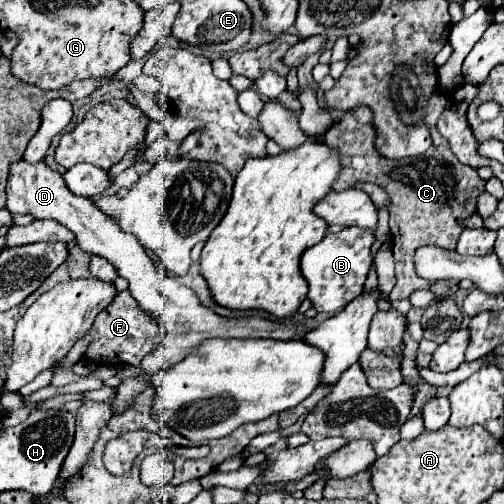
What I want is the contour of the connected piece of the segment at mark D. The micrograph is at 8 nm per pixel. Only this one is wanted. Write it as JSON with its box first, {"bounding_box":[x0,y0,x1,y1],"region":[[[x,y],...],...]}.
{"bounding_box":[7,160,309,414],"region":[[[17,160],[11,166],[9,182],[7,182],[7,210],[13,214],[31,214],[33,218],[53,218],[67,226],[75,236],[77,244],[89,252],[99,254],[107,258],[115,268],[117,274],[129,280],[129,292],[139,302],[139,306],[153,314],[167,330],[165,340],[159,348],[155,348],[151,354],[147,354],[141,362],[141,374],[131,376],[123,380],[115,388],[115,396],[107,402],[113,408],[113,414],[123,414],[135,398],[151,384],[153,374],[161,372],[169,366],[173,366],[177,360],[183,360],[189,356],[201,342],[209,338],[301,338],[309,332],[305,324],[291,324],[291,322],[275,322],[261,316],[249,316],[249,318],[225,318],[215,314],[211,308],[203,306],[197,294],[179,284],[175,278],[159,272],[149,256],[145,254],[145,248],[133,238],[133,234],[125,234],[113,220],[109,220],[95,204],[91,204],[89,198],[75,196],[63,182],[63,176],[53,170],[45,160],[43,162],[23,162]]]}

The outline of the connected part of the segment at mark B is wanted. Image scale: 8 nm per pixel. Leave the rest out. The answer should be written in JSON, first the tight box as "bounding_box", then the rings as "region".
{"bounding_box":[301,226,375,312],"region":[[[353,226],[343,228],[337,234],[327,232],[327,236],[319,244],[305,250],[305,254],[301,256],[301,274],[309,286],[307,298],[313,302],[317,312],[337,312],[363,292],[367,272],[373,262],[371,256],[373,242],[375,234],[371,230]]]}

